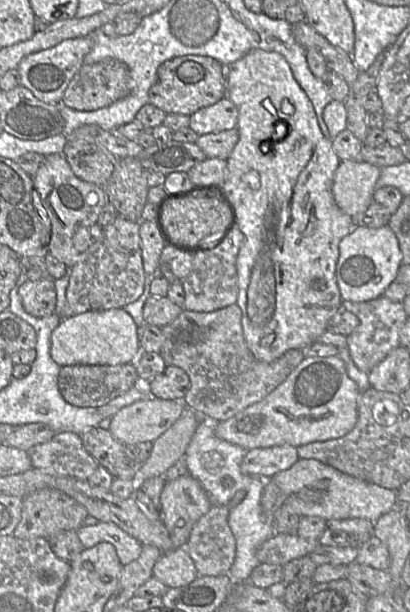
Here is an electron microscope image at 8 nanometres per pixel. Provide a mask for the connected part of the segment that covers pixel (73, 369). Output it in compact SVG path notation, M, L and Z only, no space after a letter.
M132 363L119 365L67 365L58 375L58 389L63 398L81 408L99 407L133 387L138 378Z

